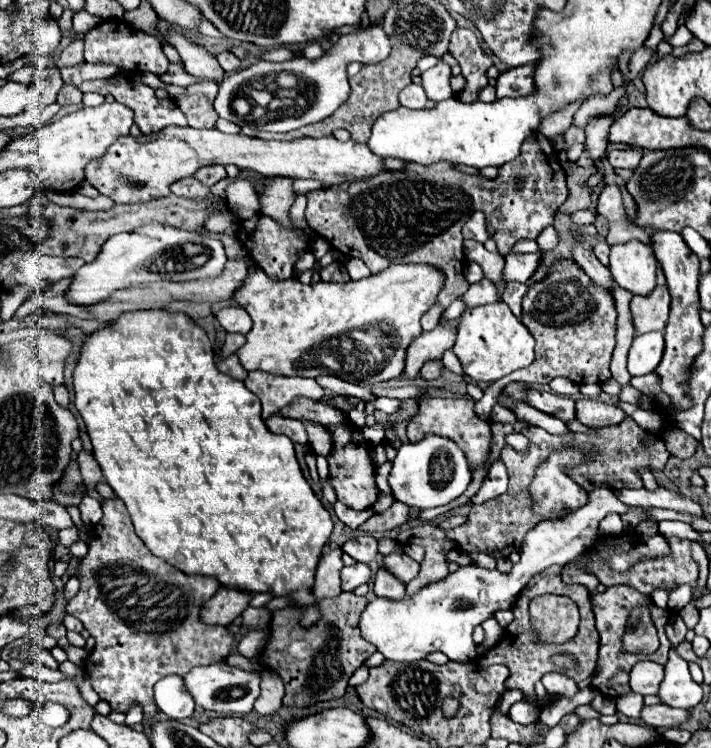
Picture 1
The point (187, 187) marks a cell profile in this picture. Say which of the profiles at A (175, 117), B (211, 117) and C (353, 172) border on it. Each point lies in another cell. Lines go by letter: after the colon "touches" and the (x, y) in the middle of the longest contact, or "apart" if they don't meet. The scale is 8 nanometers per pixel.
A: apart
B: apart
C: touches (178, 179)

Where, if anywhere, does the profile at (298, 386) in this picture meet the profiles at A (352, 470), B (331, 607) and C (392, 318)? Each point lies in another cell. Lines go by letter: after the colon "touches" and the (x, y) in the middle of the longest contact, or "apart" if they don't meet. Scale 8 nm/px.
A: touches (297, 398)
B: apart
C: touches (280, 374)

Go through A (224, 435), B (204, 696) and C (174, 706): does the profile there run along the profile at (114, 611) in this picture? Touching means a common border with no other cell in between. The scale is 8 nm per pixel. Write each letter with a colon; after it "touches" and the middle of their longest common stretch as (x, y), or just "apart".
A: touches (156, 555)
B: touches (203, 665)
C: touches (156, 683)

